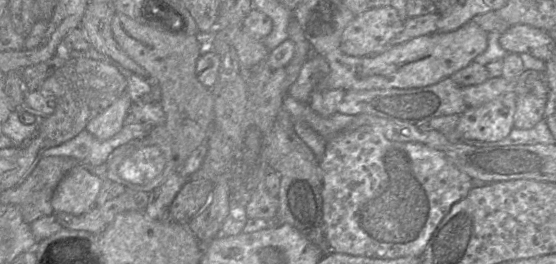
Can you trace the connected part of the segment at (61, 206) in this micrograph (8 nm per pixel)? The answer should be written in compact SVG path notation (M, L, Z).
M82 164L77 165L59 182L53 193L51 205L54 213L80 215L89 211L96 206L102 181Z

